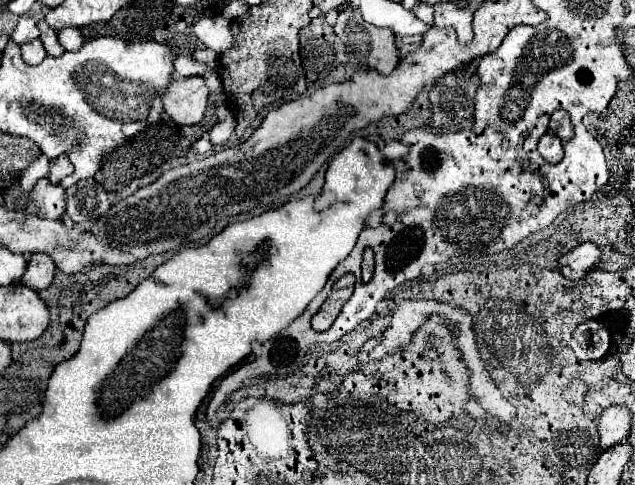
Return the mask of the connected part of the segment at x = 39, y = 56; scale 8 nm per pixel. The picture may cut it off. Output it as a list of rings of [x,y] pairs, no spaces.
[[[41,40],[23,44],[23,46],[21,46],[21,52],[23,52],[23,60],[25,60],[27,64],[41,64],[43,58],[45,58],[45,48],[43,48]]]

